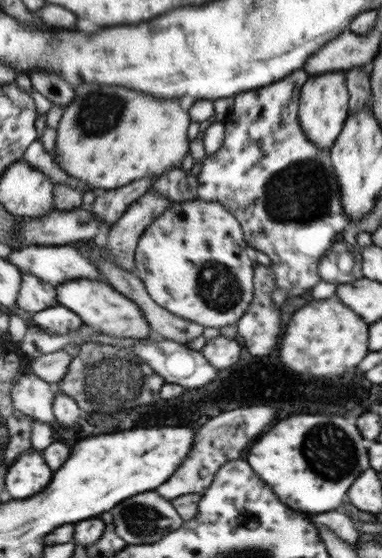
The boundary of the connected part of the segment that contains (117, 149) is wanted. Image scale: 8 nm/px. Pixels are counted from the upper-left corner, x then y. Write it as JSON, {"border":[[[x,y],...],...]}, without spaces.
{"border":[[[83,84],[77,88],[79,98],[64,112],[58,127],[55,162],[71,176],[87,181],[102,191],[126,187],[141,178],[161,178],[171,170],[181,168],[189,152],[187,130],[191,124],[189,114],[178,99],[159,99],[119,86]]]}

